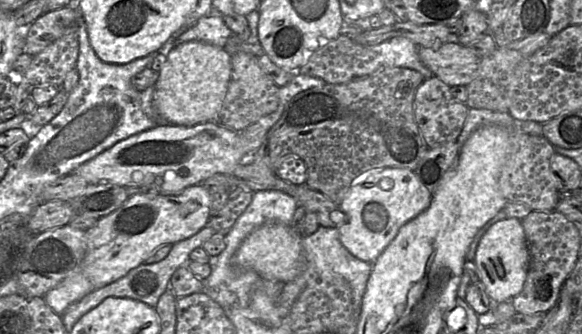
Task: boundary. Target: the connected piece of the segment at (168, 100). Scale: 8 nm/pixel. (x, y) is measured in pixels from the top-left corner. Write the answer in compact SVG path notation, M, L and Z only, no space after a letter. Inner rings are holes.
M202 41L175 45L166 55L154 87L154 104L163 119L172 125L194 126L216 121L232 73L231 56L223 47Z

